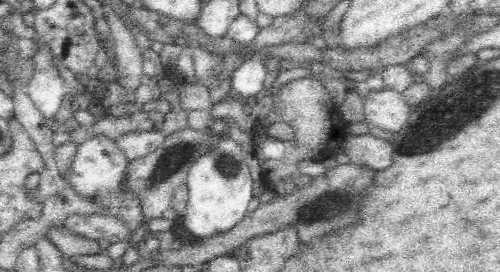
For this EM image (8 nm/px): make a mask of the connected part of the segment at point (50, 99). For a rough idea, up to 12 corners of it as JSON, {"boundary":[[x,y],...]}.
{"boundary":[[42,41],[25,92],[42,117],[62,106],[66,88]]}

